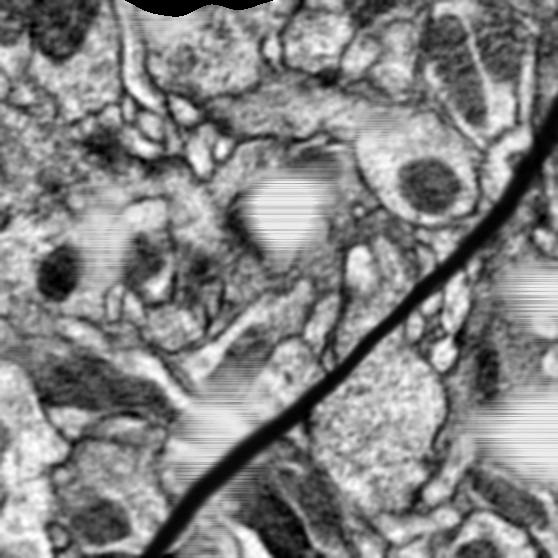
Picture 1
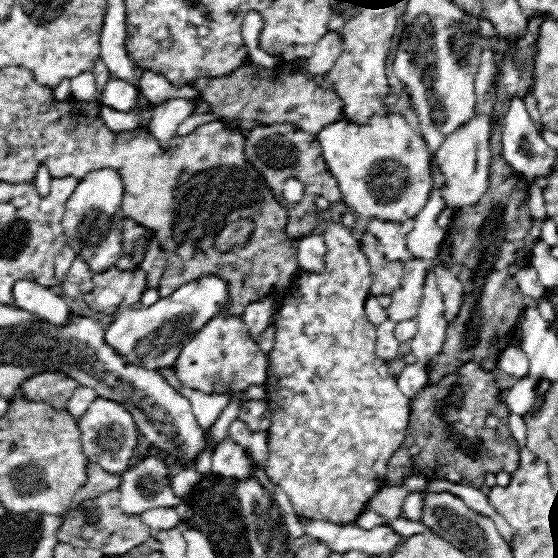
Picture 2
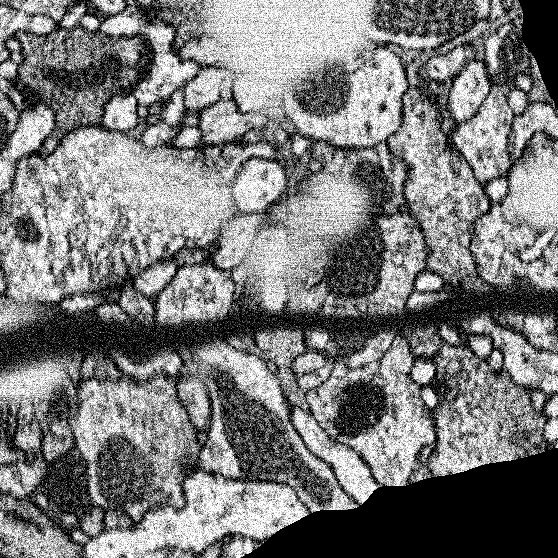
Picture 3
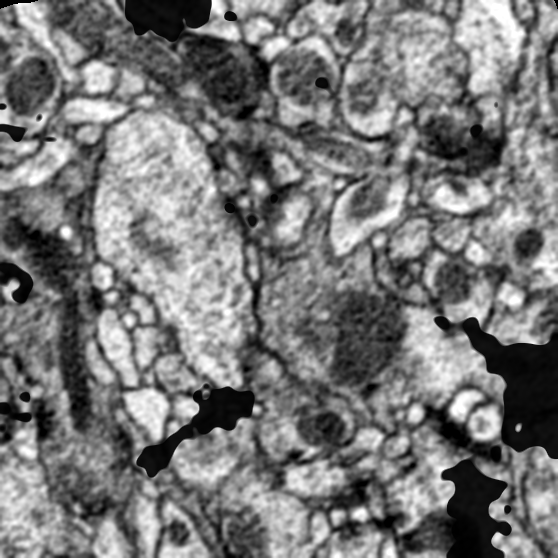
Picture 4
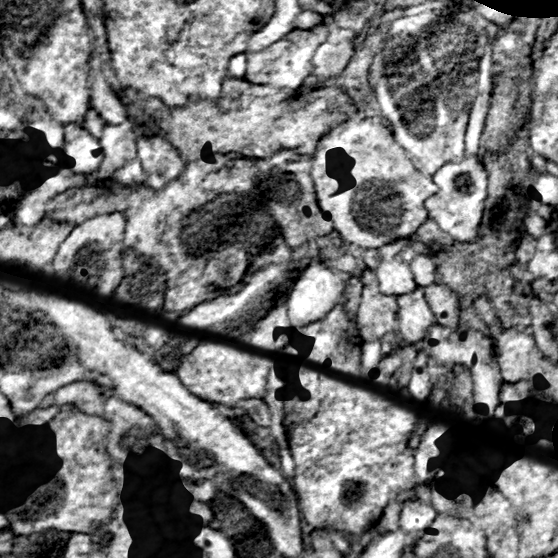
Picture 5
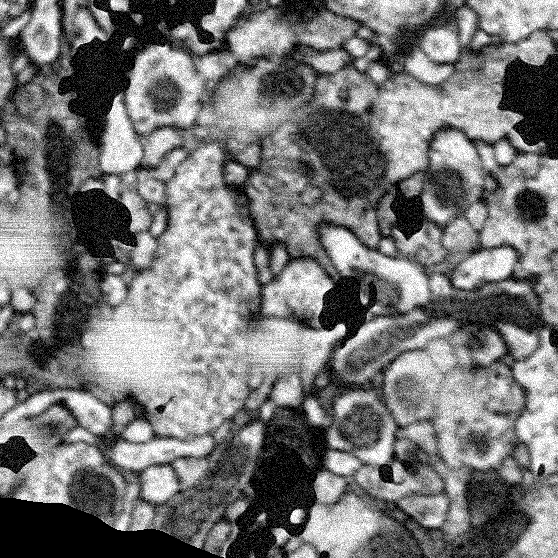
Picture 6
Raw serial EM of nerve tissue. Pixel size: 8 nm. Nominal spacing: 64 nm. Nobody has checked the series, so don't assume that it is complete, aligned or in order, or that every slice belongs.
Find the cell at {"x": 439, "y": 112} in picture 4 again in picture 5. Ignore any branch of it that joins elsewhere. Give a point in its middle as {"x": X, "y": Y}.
{"x": 87, "y": 397}

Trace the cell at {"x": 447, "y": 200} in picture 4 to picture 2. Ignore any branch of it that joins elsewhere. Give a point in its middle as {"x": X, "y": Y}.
{"x": 30, "y": 296}

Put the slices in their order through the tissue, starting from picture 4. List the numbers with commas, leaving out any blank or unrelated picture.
4, 6, 2, 1, 3, 5

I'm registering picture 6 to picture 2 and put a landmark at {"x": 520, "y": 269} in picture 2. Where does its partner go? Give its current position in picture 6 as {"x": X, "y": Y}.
{"x": 21, "y": 165}

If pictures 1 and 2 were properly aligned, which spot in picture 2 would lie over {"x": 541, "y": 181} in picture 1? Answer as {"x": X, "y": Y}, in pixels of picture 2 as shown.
{"x": 530, "y": 221}

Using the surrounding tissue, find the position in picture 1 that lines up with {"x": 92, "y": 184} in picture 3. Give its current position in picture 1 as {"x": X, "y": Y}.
{"x": 393, "y": 409}

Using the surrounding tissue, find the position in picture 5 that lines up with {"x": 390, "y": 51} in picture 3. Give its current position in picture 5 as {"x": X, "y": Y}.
{"x": 386, "y": 129}

